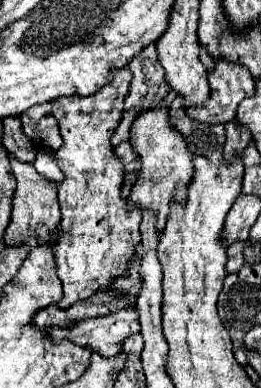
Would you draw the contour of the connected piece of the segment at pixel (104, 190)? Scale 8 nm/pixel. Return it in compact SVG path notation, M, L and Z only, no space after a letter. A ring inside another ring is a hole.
M128 67L114 69L110 73L110 81L100 87L94 95L88 97L58 97L52 101L52 115L58 119L60 135L64 139L62 147L56 151L56 163L64 173L64 181L58 185L58 201L62 211L62 221L56 231L56 245L52 245L56 265L58 265L58 277L64 287L64 297L58 303L62 309L70 307L78 299L86 299L94 295L98 289L106 289L112 279L120 277L128 269L128 261L140 243L140 221L142 213L140 209L130 209L128 199L122 197L122 185L124 185L124 163L120 157L114 155L114 149L110 145L110 135L118 127L124 111L124 97L128 95L132 83L132 73Z

